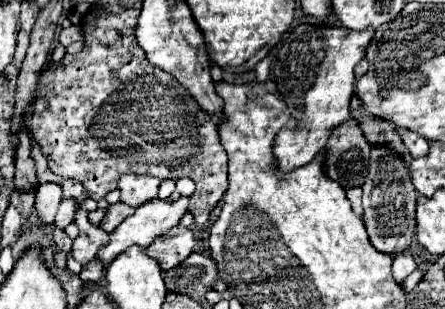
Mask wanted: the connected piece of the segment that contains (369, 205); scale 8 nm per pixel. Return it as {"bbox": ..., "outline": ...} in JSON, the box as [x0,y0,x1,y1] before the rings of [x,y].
{"bbox":[362,146,418,254],"outline":[[[372,146],[370,154],[370,172],[366,178],[366,184],[362,188],[362,204],[364,204],[364,226],[368,230],[370,242],[378,252],[384,254],[400,254],[410,248],[414,240],[416,230],[416,198],[418,192],[412,186],[410,170],[402,162],[400,156],[396,156],[386,146]]]}

